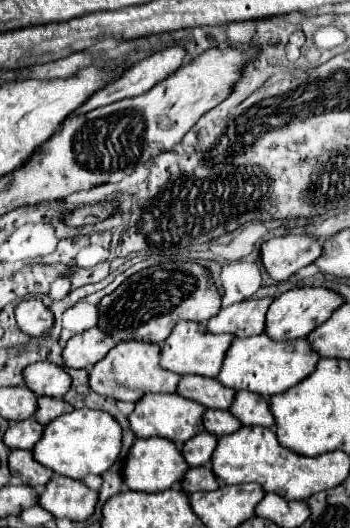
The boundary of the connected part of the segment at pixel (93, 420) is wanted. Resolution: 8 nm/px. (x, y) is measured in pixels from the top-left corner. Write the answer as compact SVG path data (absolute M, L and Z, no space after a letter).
M73 410L45 426L43 438L33 448L33 456L61 476L83 480L87 474L103 474L115 464L121 454L121 438L119 422L105 410Z

